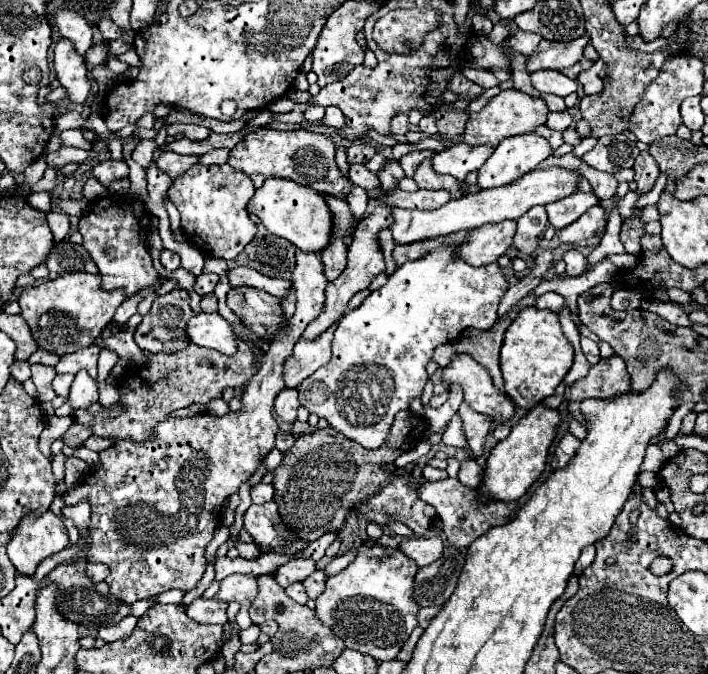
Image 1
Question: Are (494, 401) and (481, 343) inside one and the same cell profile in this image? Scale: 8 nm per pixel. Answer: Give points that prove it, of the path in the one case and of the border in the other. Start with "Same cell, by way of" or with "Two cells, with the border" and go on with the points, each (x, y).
Two cells, with the border (459, 353), (469, 354), (469, 357), (474, 358), (478, 364), (489, 370), (496, 388), (503, 391)

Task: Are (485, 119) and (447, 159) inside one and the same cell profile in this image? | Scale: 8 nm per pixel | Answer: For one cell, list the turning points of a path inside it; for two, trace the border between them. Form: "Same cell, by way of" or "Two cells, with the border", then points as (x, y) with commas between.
Two cells, with the border (463, 141), (467, 142), (469, 145), (472, 146), (488, 145), (491, 147), (495, 147)

